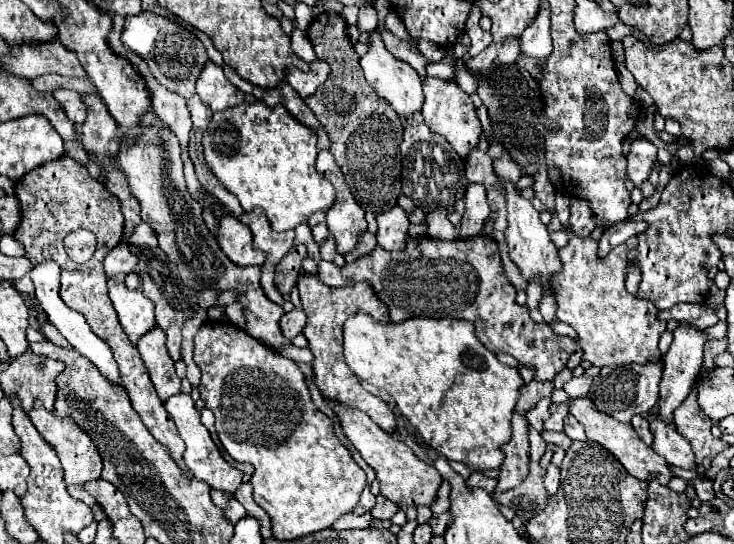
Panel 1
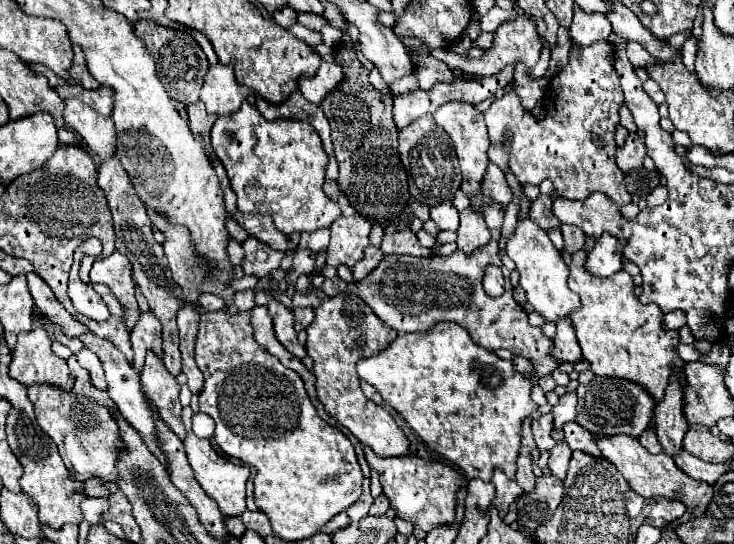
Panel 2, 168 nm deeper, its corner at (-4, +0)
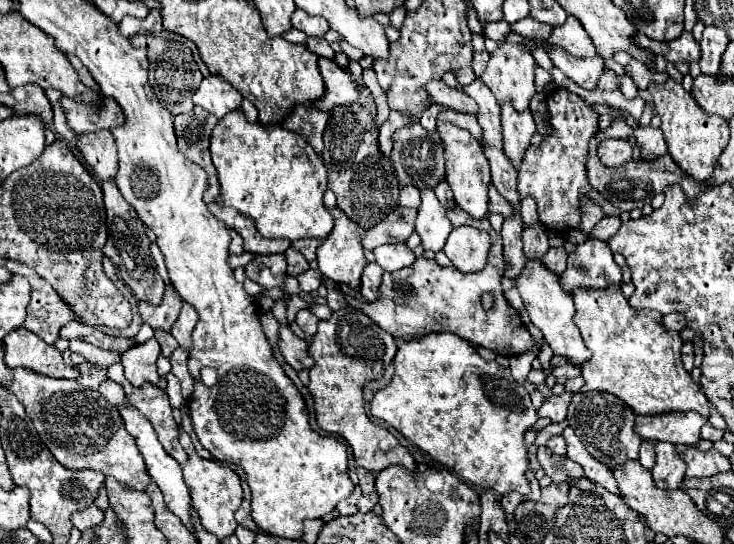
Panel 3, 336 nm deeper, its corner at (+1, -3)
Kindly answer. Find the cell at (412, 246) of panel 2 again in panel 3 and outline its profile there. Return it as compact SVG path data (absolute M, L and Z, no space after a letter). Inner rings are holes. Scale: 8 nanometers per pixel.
M381 245L375 251L375 261L383 267L383 271L399 271L403 267L411 267L411 263L415 261L413 251L405 245Z

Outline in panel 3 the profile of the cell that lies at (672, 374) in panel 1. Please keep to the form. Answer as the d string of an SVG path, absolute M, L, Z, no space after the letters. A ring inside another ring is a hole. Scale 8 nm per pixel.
M655 443L657 463L651 469L653 481L661 489L679 489L685 477L685 463L677 455L677 447L673 443Z

